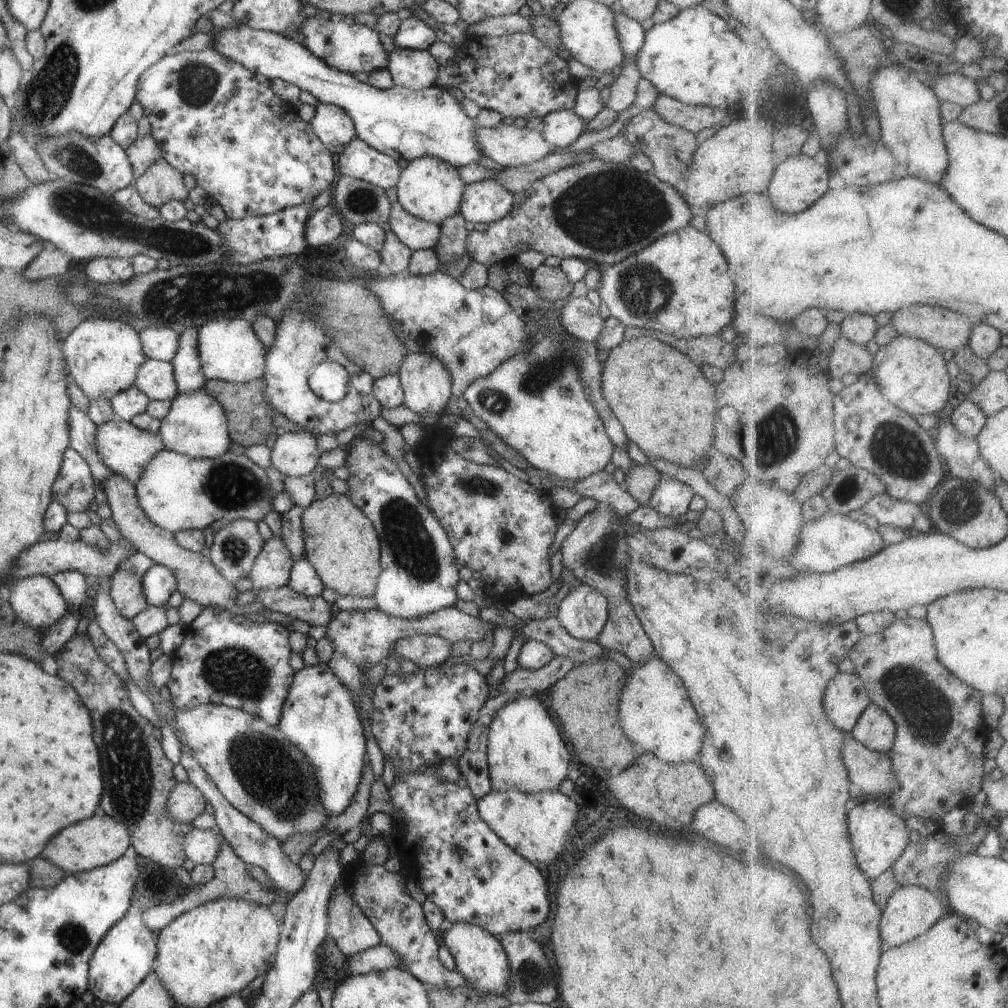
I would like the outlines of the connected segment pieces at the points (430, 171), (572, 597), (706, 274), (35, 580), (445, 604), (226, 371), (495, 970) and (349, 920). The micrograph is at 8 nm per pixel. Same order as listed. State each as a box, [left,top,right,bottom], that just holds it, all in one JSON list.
[[396,156,466,225],[557,584,608,641],[598,225,734,338],[5,575,70,632],[346,438,460,620],[198,318,267,384],[441,922,510,996],[327,879,381,956]]

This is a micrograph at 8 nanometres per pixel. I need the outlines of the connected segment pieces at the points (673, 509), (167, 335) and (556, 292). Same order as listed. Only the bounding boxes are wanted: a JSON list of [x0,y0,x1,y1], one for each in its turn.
[[648,475,694,518],[138,327,179,362],[529,264,574,300]]

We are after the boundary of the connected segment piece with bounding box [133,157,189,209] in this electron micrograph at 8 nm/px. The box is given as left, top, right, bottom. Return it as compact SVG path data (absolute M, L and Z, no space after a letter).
M163 157L158 158L142 176L135 178L133 185L150 206L158 209L164 202L188 198L189 190L183 178L184 175L172 168Z

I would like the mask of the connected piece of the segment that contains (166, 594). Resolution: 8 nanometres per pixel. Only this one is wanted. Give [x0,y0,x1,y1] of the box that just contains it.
[142,565,177,607]

